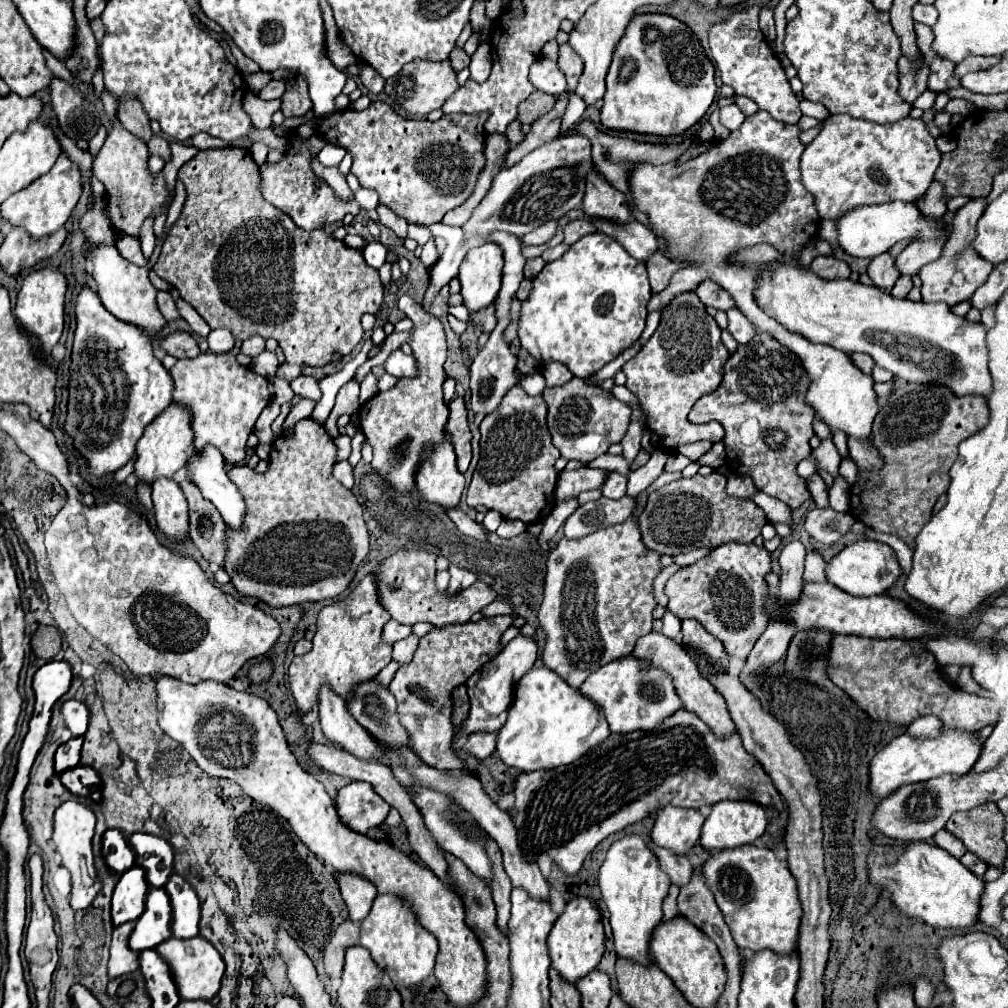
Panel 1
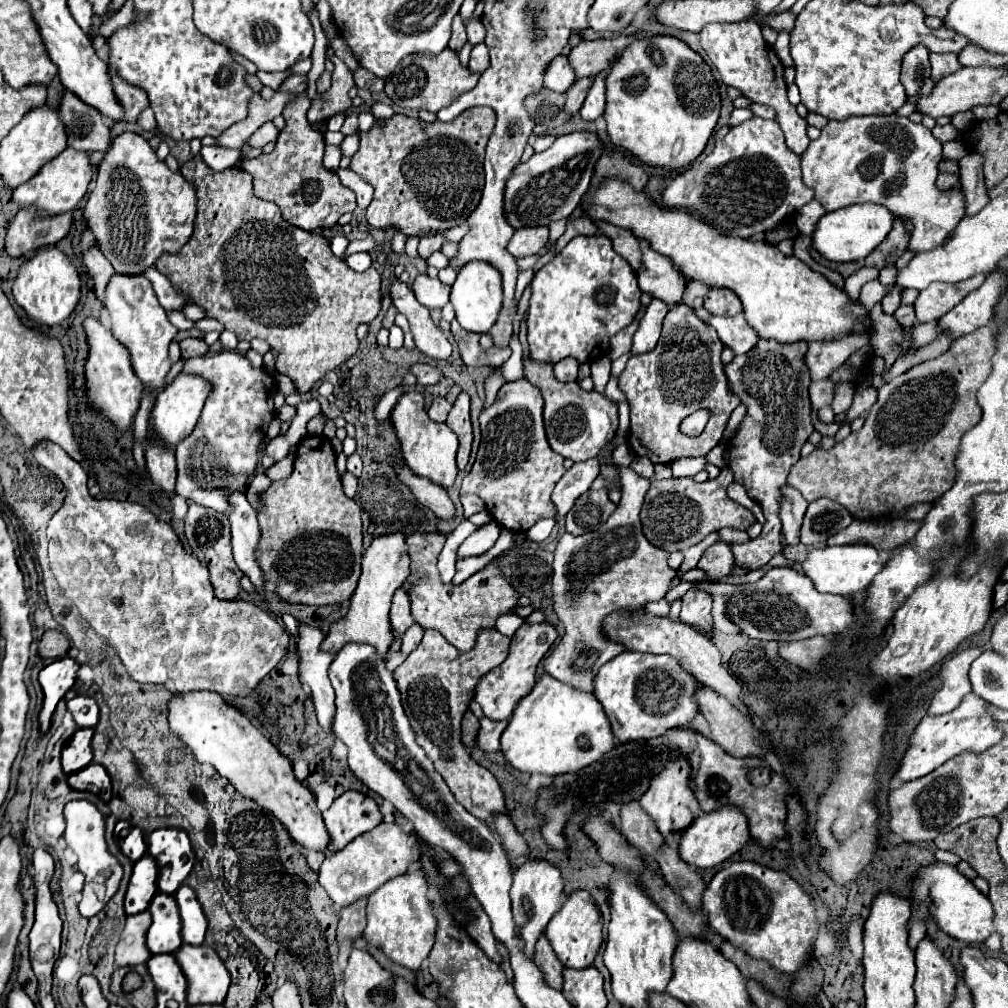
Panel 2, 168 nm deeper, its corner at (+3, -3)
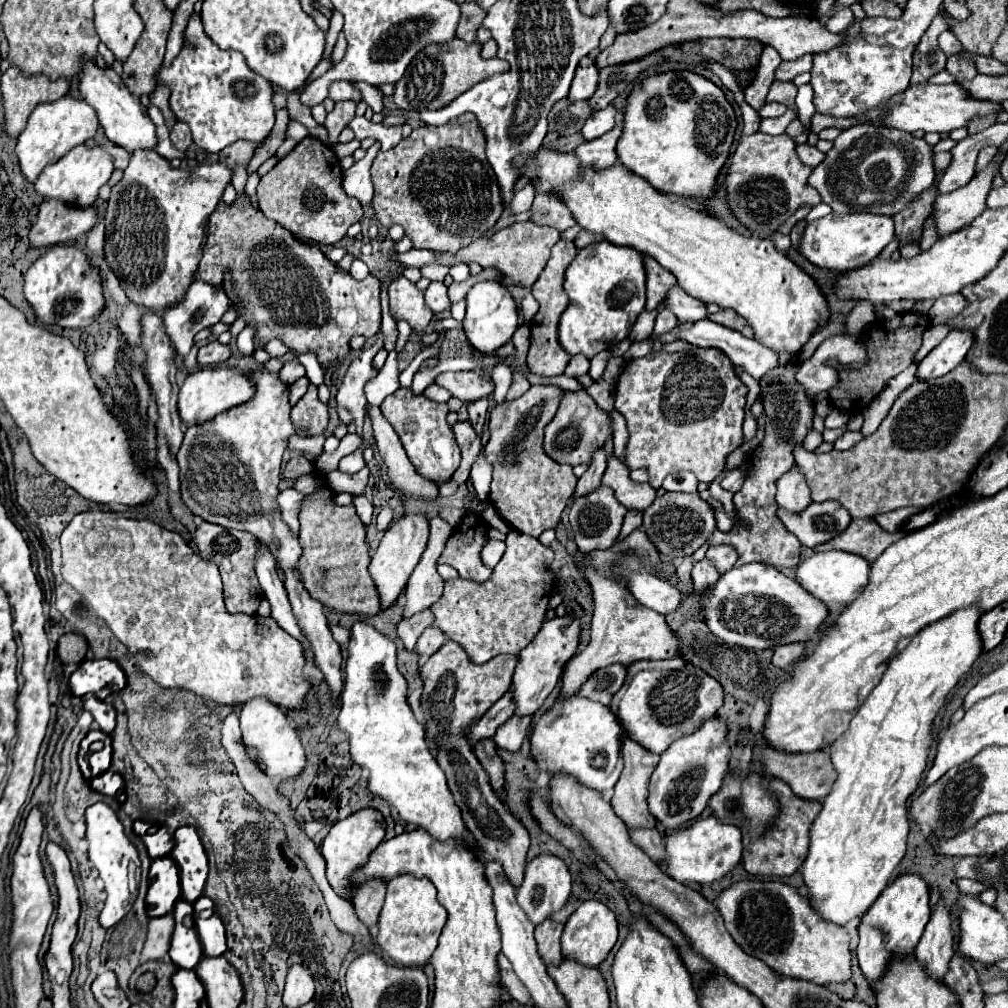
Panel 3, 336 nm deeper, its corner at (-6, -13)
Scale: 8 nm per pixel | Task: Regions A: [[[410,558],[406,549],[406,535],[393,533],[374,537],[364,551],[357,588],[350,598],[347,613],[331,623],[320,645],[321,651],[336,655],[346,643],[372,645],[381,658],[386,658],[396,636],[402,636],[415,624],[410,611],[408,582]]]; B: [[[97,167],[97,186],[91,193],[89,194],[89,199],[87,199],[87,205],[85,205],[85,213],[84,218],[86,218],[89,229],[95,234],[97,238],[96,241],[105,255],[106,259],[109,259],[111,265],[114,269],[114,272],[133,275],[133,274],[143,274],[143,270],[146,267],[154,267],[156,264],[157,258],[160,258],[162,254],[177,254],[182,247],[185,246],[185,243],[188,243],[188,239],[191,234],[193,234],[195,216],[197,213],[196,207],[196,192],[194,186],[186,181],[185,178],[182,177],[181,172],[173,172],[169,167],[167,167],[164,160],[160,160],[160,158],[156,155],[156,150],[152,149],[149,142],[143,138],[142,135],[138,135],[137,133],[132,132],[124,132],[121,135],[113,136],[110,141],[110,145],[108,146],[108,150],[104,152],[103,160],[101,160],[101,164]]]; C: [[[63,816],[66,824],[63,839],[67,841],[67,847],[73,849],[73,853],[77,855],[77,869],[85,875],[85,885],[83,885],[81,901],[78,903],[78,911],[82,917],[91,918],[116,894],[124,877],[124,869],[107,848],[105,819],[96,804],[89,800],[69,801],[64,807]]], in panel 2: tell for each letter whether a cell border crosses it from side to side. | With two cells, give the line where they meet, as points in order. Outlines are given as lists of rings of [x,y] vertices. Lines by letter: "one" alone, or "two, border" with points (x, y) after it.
A: two, border (407, 580), (393, 593), (389, 607), (390, 627), (395, 636)
B: one
C: one

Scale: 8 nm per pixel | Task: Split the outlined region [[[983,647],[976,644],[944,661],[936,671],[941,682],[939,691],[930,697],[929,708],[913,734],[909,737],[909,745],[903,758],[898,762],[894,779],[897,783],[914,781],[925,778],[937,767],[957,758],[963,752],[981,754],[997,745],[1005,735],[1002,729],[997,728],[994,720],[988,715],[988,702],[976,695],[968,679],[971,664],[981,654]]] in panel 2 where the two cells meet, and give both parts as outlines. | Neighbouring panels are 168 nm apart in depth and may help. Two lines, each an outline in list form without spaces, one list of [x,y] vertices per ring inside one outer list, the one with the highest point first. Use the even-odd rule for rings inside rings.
[[[976,644],[944,661],[936,671],[941,682],[939,691],[930,697],[926,716],[943,715],[959,707],[961,701],[973,692],[972,684],[968,679],[971,664],[981,654],[983,647]]]
[[[973,691],[966,695],[959,707],[943,715],[925,716],[909,737],[909,745],[903,758],[898,762],[894,779],[897,783],[914,781],[925,778],[937,767],[957,758],[963,752],[981,754],[997,745],[1005,735],[1002,729],[997,728],[994,720],[988,715],[988,702],[976,695]]]

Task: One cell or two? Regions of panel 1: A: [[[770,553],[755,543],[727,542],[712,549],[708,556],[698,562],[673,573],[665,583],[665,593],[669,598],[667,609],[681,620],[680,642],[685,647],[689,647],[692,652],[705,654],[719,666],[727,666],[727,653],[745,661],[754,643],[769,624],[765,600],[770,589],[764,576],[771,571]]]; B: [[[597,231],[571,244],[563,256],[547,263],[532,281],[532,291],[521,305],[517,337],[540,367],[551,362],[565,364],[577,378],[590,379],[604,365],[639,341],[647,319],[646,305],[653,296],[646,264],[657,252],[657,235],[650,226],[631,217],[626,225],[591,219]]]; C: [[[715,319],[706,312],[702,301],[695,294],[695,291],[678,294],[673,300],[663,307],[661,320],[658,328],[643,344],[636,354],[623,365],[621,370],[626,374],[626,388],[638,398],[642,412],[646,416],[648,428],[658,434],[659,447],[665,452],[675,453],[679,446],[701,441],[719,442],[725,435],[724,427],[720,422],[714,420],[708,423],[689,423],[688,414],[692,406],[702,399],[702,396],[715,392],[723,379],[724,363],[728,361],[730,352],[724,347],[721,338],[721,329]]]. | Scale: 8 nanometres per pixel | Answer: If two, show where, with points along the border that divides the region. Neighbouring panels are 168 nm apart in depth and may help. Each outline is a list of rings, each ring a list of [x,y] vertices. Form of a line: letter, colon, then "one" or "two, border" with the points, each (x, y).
A: two, border (681, 621), (687, 618), (695, 619), (721, 642), (726, 653)
B: two, border (597, 231), (600, 230), (610, 234), (633, 257), (645, 264)
C: one

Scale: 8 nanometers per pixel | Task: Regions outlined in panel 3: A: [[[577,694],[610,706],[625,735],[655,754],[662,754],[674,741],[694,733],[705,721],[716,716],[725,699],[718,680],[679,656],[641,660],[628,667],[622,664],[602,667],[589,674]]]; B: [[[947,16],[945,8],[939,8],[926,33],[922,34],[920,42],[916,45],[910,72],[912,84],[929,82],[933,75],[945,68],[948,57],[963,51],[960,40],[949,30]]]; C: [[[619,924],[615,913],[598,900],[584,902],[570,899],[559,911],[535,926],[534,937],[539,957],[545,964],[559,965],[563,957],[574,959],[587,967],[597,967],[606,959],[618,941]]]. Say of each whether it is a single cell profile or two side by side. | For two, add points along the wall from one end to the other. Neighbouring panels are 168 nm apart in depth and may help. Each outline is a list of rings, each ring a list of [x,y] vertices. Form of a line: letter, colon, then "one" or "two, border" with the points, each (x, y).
A: two, border (627, 667), (621, 687), (611, 698), (610, 705)
B: two, border (948, 30), (944, 30), (938, 36), (938, 46), (947, 57)
C: two, border (577, 903), (563, 926), (560, 936), (560, 952), (563, 956)

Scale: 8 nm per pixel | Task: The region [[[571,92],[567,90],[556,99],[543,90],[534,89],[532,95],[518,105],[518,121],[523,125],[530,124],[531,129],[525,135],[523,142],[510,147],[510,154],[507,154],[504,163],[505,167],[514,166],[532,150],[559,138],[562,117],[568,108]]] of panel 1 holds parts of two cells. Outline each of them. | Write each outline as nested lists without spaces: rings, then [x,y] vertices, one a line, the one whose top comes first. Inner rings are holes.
[[[534,89],[532,95],[518,105],[517,119],[523,125],[532,125],[536,120],[548,114],[554,108],[556,102],[557,99],[551,94],[547,94],[543,90]]]
[[[570,90],[563,92],[564,94],[561,94],[560,98],[557,99],[554,108],[548,114],[532,123],[530,132],[525,135],[523,142],[517,146],[513,145],[510,147],[510,154],[507,154],[506,162],[504,163],[505,167],[514,166],[532,150],[536,150],[542,144],[559,138],[562,117],[566,112],[566,108],[568,108],[568,99],[571,92]]]

